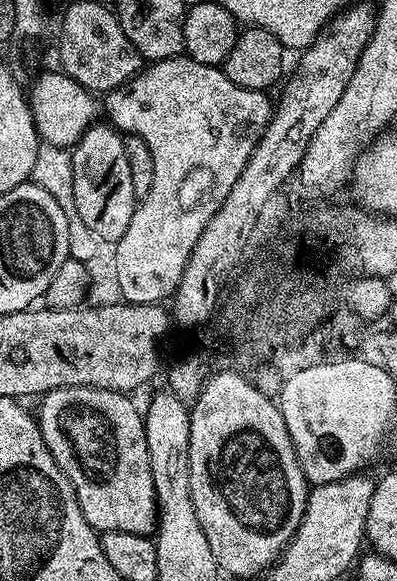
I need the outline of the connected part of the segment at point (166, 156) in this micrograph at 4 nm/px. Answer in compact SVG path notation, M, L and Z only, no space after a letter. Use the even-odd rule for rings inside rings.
M187 57L157 59L149 62L129 83L124 83L121 87L116 87L103 96L104 111L108 114L106 116L107 122L125 136L137 135L139 139L146 141L146 145L150 149L150 157L154 157L154 185L150 185L146 205L137 206L136 212L130 217L130 225L124 230L122 237L115 240L114 243L114 247L116 247L116 283L120 286L119 298L123 302L163 304L165 301L171 300L172 296L176 294L180 283L184 281L184 270L190 257L196 251L202 233L210 225L212 218L222 209L226 199L230 197L230 191L234 189L234 185L242 177L242 171L246 169L250 157L261 137L264 136L265 129L272 121L274 103L273 100L268 100L268 97L263 91L247 91L234 85L234 81L230 81L230 77L226 77L219 66L211 67Z

